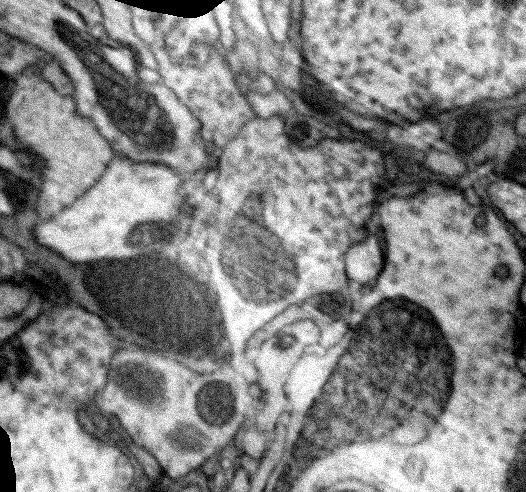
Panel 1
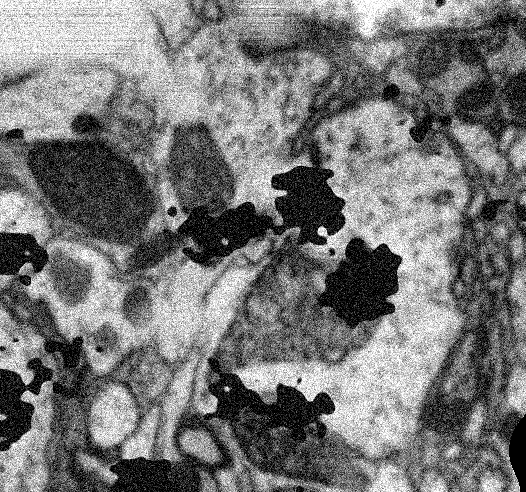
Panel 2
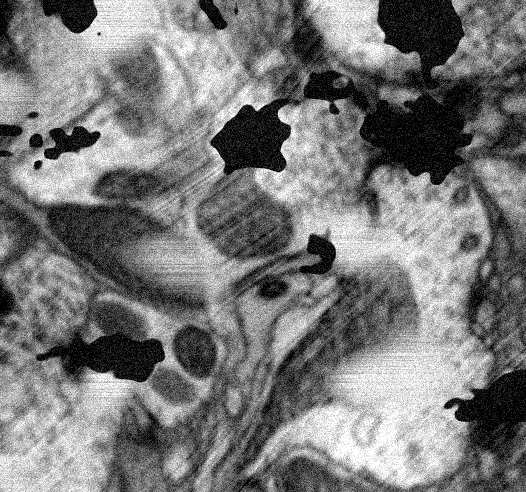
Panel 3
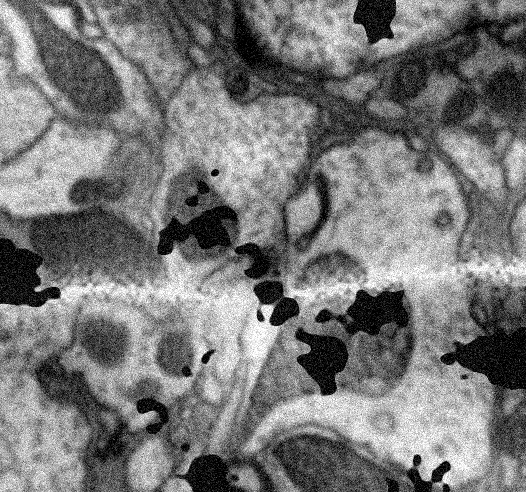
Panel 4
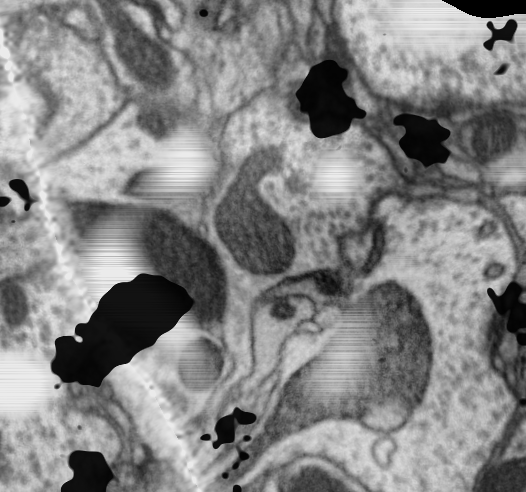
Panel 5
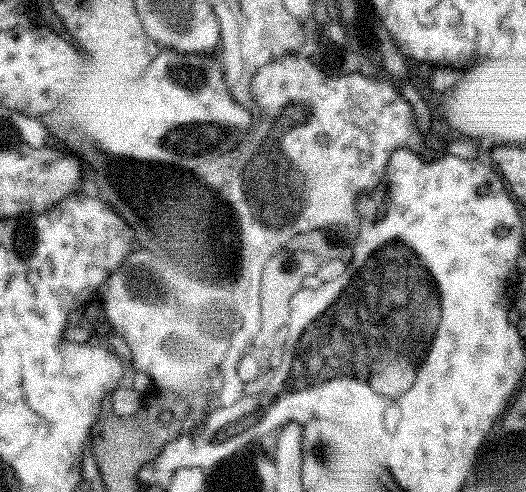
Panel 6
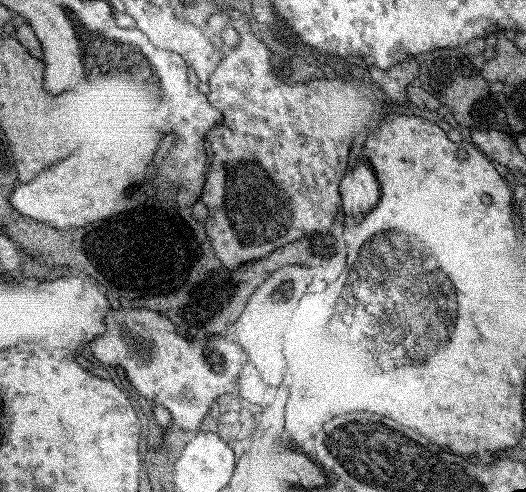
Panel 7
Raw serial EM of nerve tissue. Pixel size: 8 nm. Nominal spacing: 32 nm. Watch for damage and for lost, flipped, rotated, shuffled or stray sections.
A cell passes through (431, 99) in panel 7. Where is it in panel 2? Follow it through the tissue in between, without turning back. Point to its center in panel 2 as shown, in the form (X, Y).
(402, 81)

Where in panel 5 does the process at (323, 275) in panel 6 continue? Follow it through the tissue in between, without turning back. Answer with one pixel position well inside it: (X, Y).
(329, 314)

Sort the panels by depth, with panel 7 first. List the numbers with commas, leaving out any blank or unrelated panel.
7, 2, 4, 1, 3, 5, 6

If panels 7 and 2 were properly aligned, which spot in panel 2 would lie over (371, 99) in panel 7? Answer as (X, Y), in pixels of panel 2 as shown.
(342, 73)

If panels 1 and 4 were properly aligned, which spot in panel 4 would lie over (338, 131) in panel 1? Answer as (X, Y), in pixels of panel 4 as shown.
(275, 85)

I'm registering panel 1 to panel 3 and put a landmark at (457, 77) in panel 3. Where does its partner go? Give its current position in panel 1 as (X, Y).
(468, 101)

